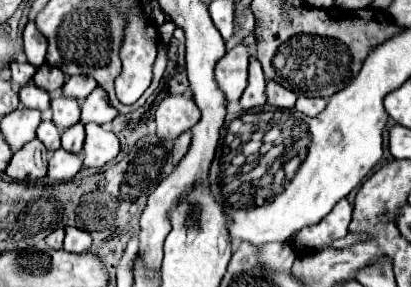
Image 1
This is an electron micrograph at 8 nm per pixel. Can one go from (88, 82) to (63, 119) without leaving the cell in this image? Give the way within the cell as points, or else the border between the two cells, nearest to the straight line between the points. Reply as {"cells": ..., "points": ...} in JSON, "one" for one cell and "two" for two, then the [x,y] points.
{"cells":"two","points":[[61,90],[61,92],[65,93],[68,97],[74,97],[74,99],[77,99],[79,102],[81,102]]}

